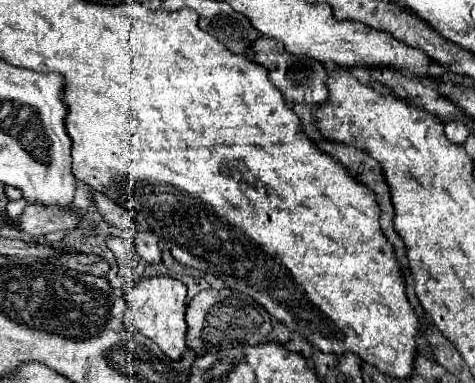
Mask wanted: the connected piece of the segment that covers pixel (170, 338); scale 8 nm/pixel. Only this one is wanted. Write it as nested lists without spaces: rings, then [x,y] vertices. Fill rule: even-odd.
[[[172,276],[142,278],[126,290],[126,306],[124,324],[130,332],[136,330],[144,334],[172,360],[182,358],[182,352],[186,350],[186,286],[180,280],[174,280]]]

